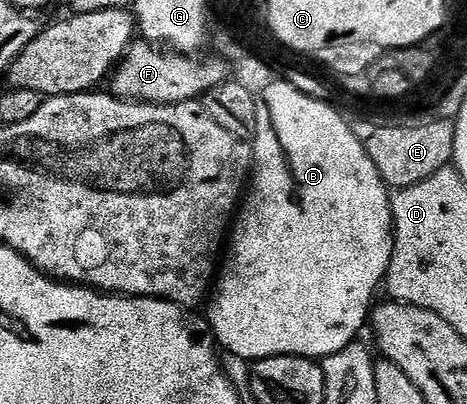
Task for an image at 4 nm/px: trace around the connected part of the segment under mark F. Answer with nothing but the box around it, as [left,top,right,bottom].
[110,42,226,104]

